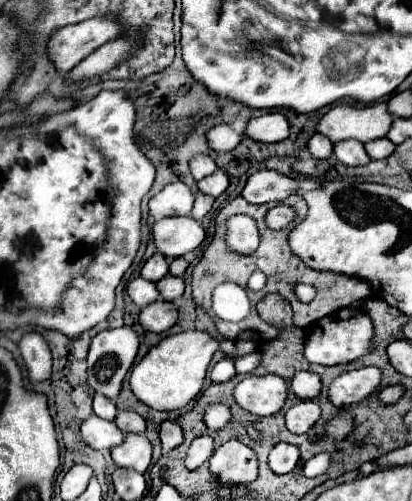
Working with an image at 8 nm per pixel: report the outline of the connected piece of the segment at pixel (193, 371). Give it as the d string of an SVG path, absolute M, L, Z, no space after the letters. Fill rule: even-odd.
M186 330L180 334L166 336L158 346L150 348L150 352L132 368L130 388L140 402L154 410L178 410L198 396L214 352L224 346L225 354L235 353L234 341L214 340L206 330Z

